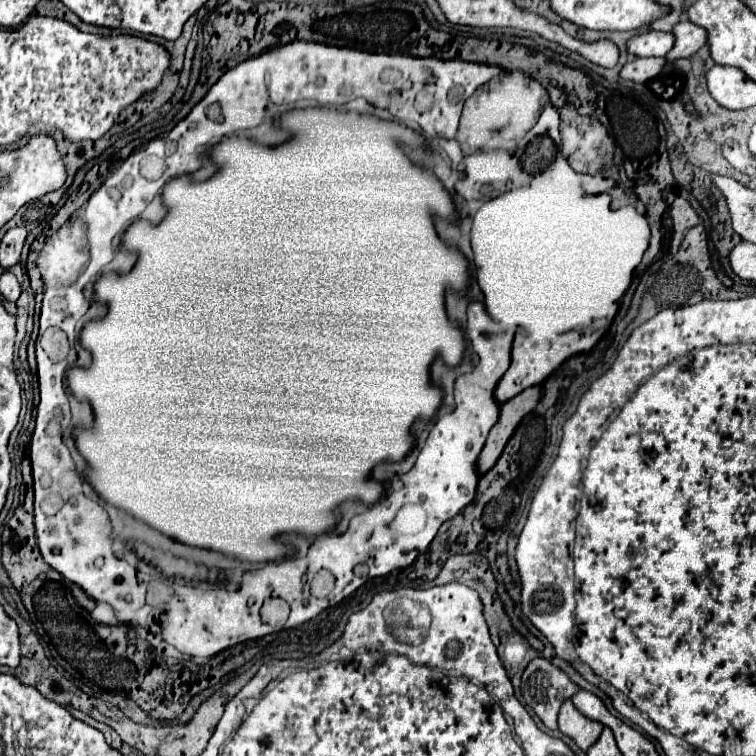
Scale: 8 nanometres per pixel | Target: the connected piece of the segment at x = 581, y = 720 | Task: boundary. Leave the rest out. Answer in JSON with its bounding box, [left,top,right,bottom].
[559,699,603,751]

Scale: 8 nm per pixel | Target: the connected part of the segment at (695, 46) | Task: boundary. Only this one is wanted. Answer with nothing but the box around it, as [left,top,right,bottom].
[667,19,707,61]

